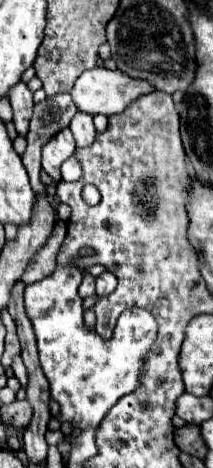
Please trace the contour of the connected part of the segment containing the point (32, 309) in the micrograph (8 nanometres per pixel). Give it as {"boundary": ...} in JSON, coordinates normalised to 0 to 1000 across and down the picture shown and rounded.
{"boundary":[[[272,566],[244,588],[150,605],[113,622],[122,669],[178,733],[188,784],[235,818],[244,853],[282,865],[291,904],[329,904],[366,921],[394,921],[404,912],[451,917],[498,878],[563,848],[657,827],[685,793],[685,763],[742,716],[723,673],[638,656],[563,673],[563,694],[545,694],[535,716],[507,729],[404,703],[385,639],[366,635],[385,592],[394,588],[357,571]]]}

